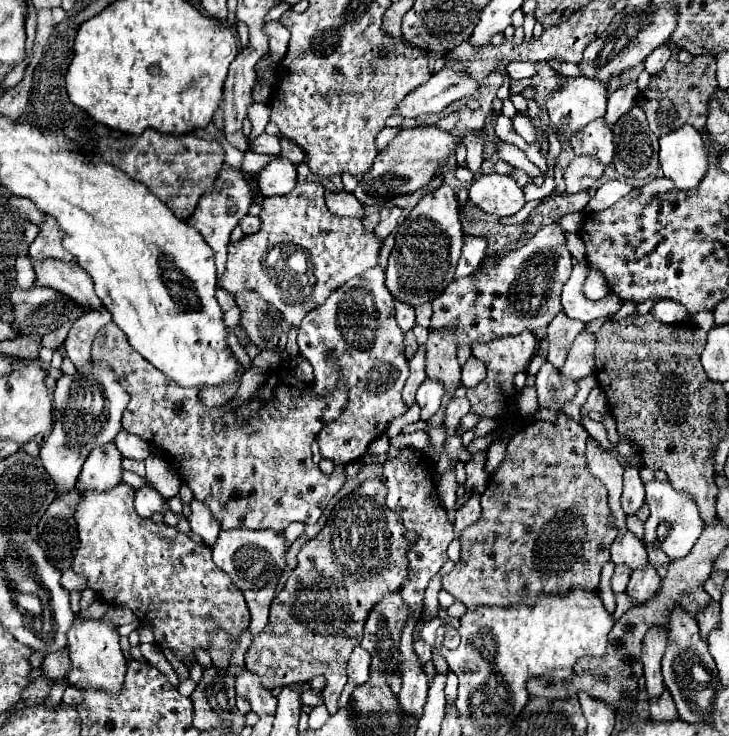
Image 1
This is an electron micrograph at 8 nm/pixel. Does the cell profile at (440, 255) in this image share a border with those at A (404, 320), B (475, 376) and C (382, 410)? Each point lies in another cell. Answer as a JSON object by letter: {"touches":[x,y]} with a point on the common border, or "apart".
{"A":{"touches":[404,302]},"B":"apart","C":{"touches":[387,287]}}

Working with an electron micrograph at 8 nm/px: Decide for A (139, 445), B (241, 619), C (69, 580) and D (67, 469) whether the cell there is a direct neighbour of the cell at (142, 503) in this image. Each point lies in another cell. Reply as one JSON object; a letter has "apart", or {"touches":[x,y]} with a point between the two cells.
{"A":"apart","B":{"touches":[135,507]},"C":"apart","D":"apart"}

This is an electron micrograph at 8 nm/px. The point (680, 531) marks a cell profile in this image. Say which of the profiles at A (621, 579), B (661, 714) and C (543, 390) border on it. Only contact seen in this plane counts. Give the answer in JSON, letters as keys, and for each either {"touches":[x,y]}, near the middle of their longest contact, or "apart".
{"A":"apart","B":"apart","C":"apart"}

